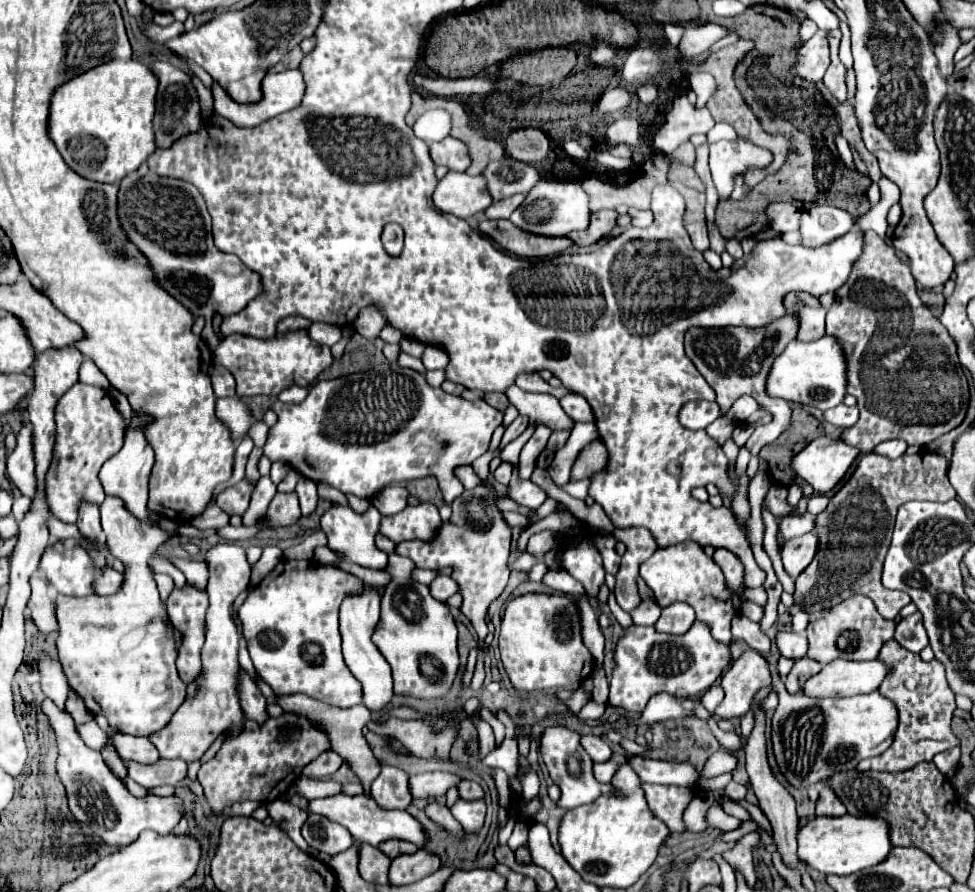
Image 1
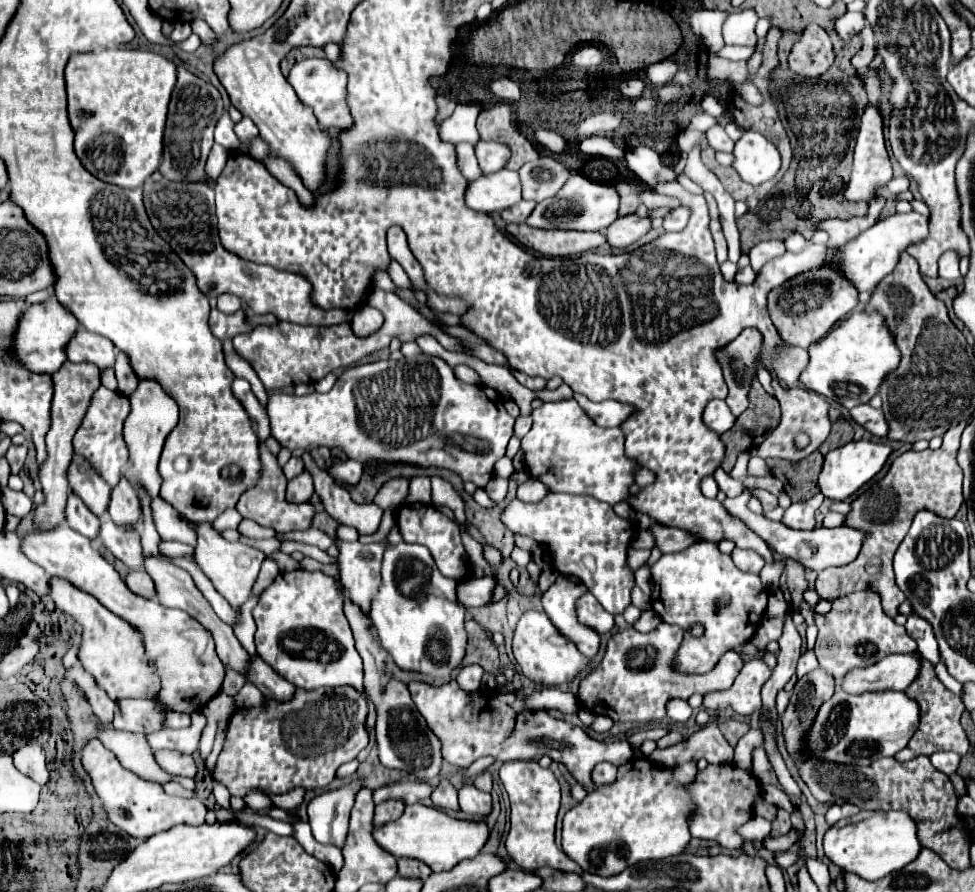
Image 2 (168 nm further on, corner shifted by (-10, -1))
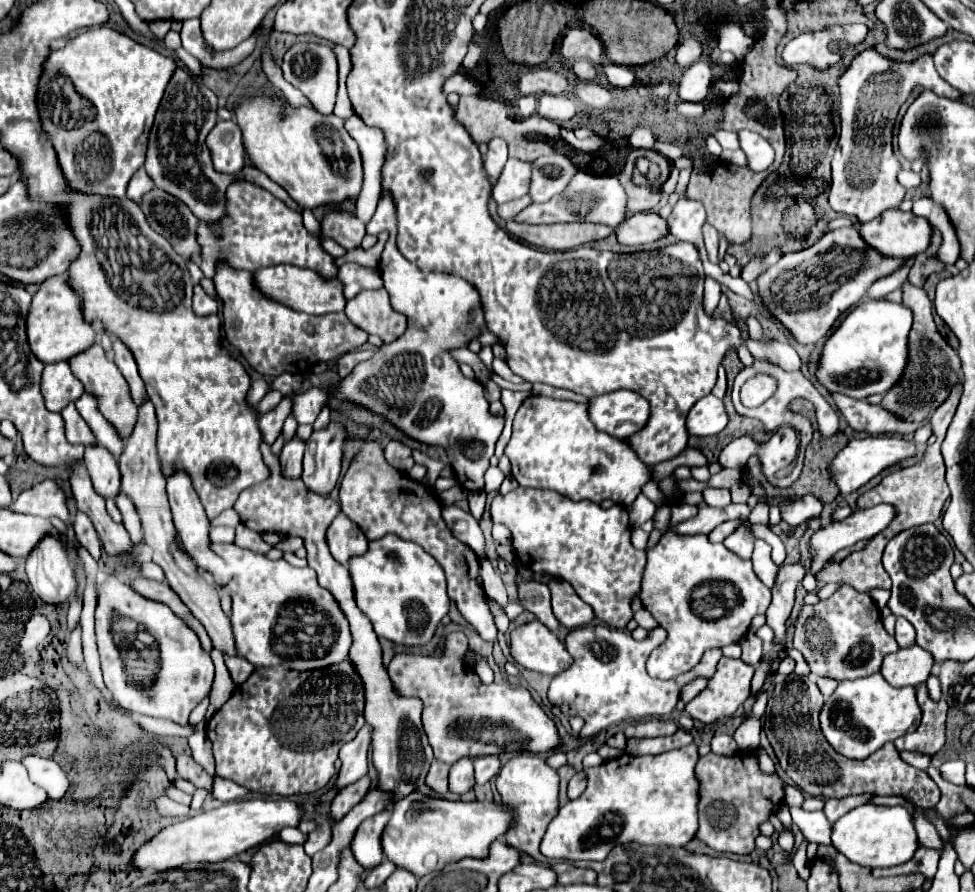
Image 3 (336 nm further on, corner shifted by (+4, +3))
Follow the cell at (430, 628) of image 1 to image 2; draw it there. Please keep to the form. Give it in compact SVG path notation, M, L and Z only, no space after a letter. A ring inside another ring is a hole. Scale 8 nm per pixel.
M396 527L390 531L388 543L390 545L384 551L384 563L382 563L382 585L370 603L370 619L378 633L378 639L400 669L410 669L430 677L448 679L452 669L462 661L466 649L466 631L464 631L466 609L460 605L456 597L458 583L454 579L444 577L438 571L428 547L406 543L402 535L396 531Z

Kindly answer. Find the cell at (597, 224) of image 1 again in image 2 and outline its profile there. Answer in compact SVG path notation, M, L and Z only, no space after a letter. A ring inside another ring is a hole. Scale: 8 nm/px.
M626 215L614 221L614 225L602 229L600 233L606 233L606 239L614 249L626 249L640 237L644 237L648 231L650 231L650 219L642 219L638 215Z

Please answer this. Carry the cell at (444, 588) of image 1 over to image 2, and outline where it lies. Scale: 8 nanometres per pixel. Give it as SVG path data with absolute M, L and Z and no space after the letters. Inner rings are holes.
M492 575L468 579L464 583L458 583L458 599L464 603L464 607L484 607L492 601L496 589L496 579Z

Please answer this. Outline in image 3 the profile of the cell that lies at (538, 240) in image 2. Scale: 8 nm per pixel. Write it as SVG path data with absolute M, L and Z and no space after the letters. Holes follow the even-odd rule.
M508 221L506 231L516 239L544 249L544 251L568 251L590 241L604 239L614 229L594 223L564 223L564 225L526 225Z

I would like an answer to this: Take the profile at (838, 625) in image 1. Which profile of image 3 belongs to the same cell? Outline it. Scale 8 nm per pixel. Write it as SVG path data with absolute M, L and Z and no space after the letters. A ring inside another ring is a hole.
M850 585L838 587L838 591L816 605L804 605L798 613L794 647L804 655L814 675L832 677L836 681L860 679L880 669L884 655L898 651L896 639L884 629L878 607L870 595L854 591Z

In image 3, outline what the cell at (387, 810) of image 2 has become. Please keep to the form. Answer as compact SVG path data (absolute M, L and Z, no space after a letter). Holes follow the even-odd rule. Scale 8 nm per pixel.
M382 811L376 817L368 817L368 821L362 821L360 829L356 829L356 837L352 839L352 851L354 851L356 861L366 871L374 869L384 859L380 835L382 835L382 829L386 827L388 819L390 819L390 813Z

